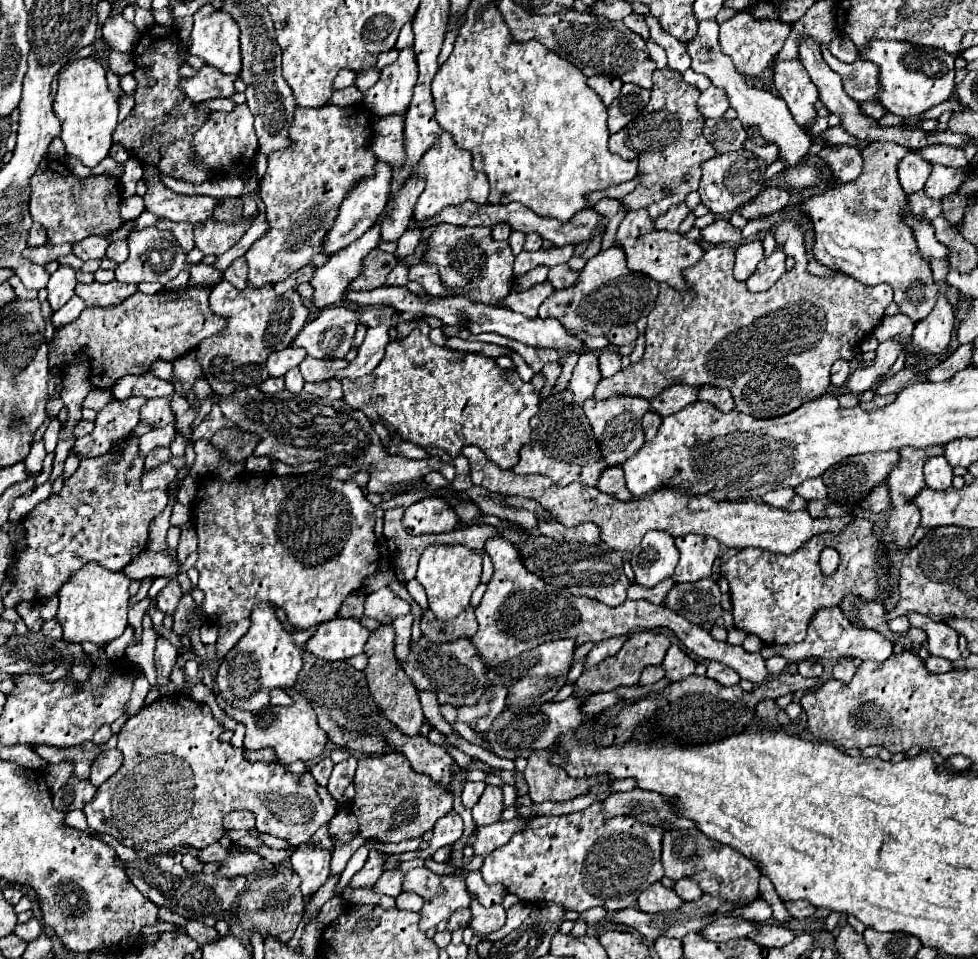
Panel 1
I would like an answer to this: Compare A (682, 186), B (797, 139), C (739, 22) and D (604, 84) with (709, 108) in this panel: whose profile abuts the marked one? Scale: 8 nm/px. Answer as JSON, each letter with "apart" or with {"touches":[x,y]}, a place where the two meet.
{"A":{"touches":[697,108]},"B":{"touches":[723,91]},"C":"apart","D":"apart"}

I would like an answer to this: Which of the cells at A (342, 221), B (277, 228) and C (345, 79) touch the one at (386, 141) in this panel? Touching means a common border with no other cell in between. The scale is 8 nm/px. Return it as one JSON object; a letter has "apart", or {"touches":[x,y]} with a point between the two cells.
{"A":{"touches":[384,161]},"B":{"touches":[371,142]},"C":"apart"}

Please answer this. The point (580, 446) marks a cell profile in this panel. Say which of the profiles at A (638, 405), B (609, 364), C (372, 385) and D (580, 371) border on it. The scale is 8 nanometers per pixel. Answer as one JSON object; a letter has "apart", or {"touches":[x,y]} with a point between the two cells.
{"A":{"touches":[593,437]},"B":"apart","C":{"touches":[530,434]},"D":{"touches":[573,398]}}

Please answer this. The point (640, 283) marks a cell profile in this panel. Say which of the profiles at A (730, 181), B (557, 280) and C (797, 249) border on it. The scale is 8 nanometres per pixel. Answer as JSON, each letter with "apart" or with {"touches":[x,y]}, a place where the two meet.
{"A":"apart","B":{"touches":[570,285]},"C":{"touches":[655,300]}}

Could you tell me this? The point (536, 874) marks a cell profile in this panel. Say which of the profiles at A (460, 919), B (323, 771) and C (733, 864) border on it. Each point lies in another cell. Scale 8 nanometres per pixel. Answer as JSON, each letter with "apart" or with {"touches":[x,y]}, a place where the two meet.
{"A":"apart","B":"apart","C":{"touches":[661,852]}}

